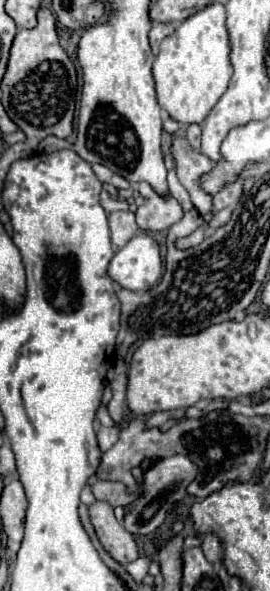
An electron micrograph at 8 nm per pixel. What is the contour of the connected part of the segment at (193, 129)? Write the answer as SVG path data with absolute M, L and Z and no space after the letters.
M189 124L185 136L193 148L199 148L201 146L201 124Z

